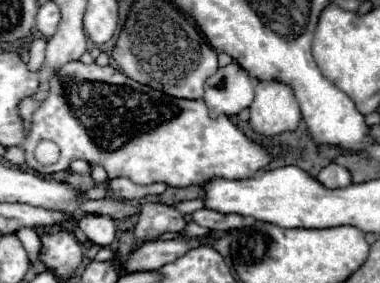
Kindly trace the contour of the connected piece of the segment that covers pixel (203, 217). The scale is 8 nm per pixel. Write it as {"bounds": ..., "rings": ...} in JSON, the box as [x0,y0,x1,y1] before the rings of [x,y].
{"bounds":[193,210,243,230],"rings":[[[197,210],[193,212],[193,220],[209,230],[237,230],[243,226],[243,216],[239,214],[219,214],[213,210]]]}

